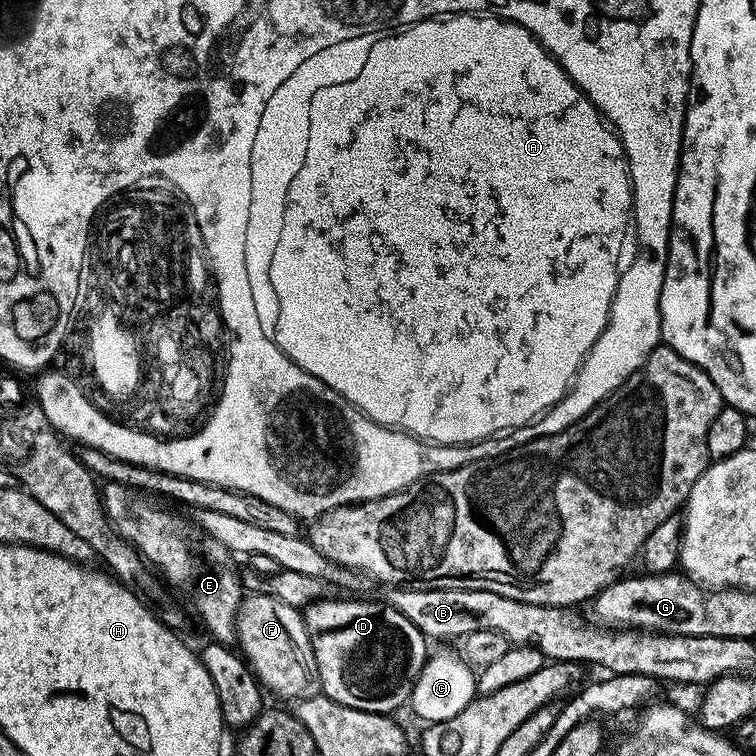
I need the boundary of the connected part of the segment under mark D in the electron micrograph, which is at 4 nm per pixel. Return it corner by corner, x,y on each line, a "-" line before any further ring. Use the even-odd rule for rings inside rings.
321,598
315,600
314,603
303,609
304,625
306,626
306,634
310,638
310,646
314,650
314,658
316,659
316,675
318,677
318,688
323,695
328,696
334,702
338,702
342,706
350,706
354,710
366,710
367,712
383,712
385,714
395,713
395,708
400,708
409,703
412,699
412,691
416,685
418,674
424,668
424,664
428,661
430,655
429,641
418,630
418,626
414,626
412,622
397,608
392,607
391,603
384,602
379,604
376,600
328,600
329,598

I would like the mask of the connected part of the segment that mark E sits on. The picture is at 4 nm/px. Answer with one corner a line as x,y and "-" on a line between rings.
105,483
102,501
112,531
120,539
133,544
145,561
149,560
147,563
159,573
171,591
173,588
180,592
215,643
231,645
236,640
236,615
242,599
242,580
232,569
233,553
200,528
195,519
175,516
170,509
163,508
168,506
134,488

